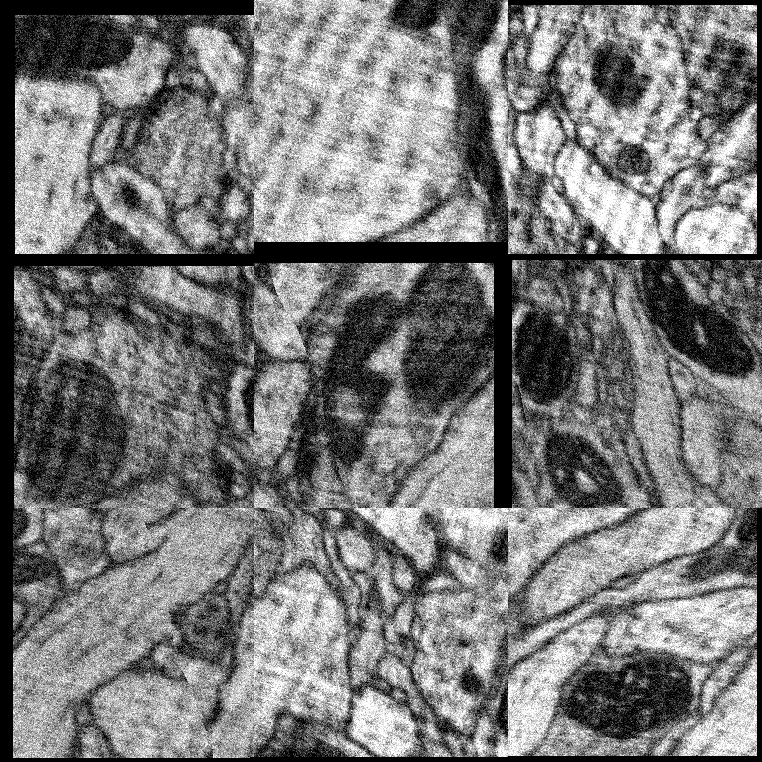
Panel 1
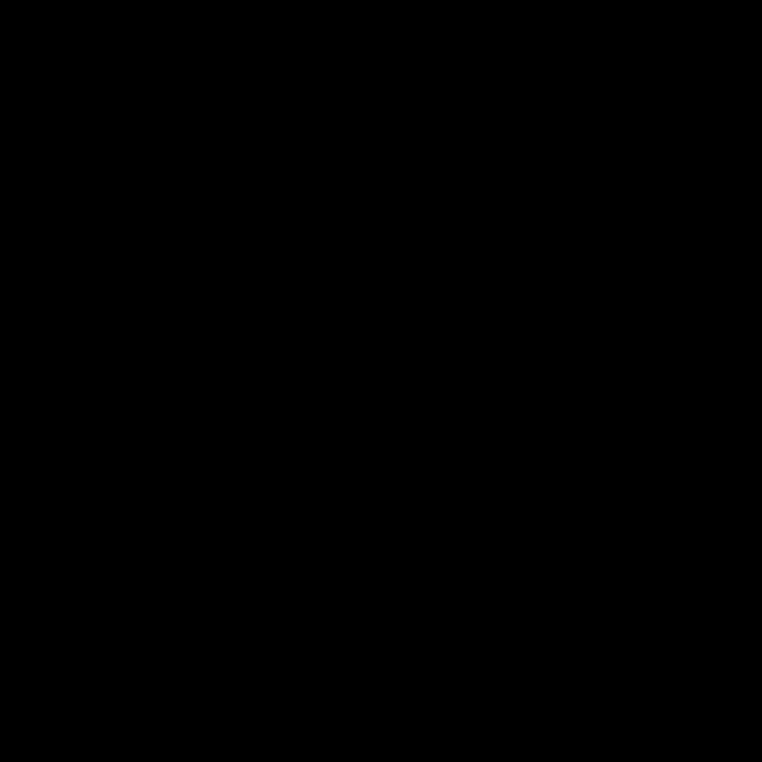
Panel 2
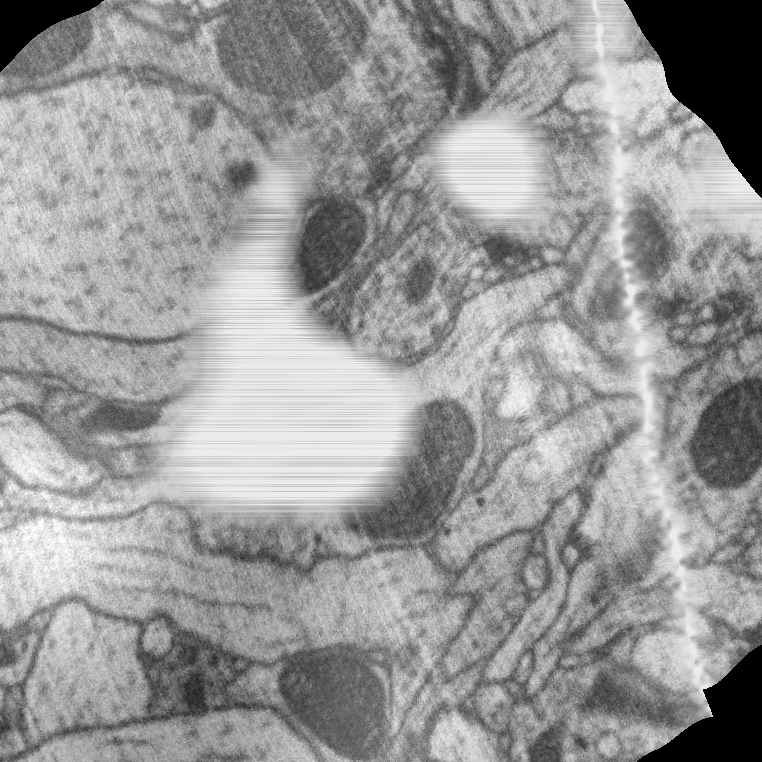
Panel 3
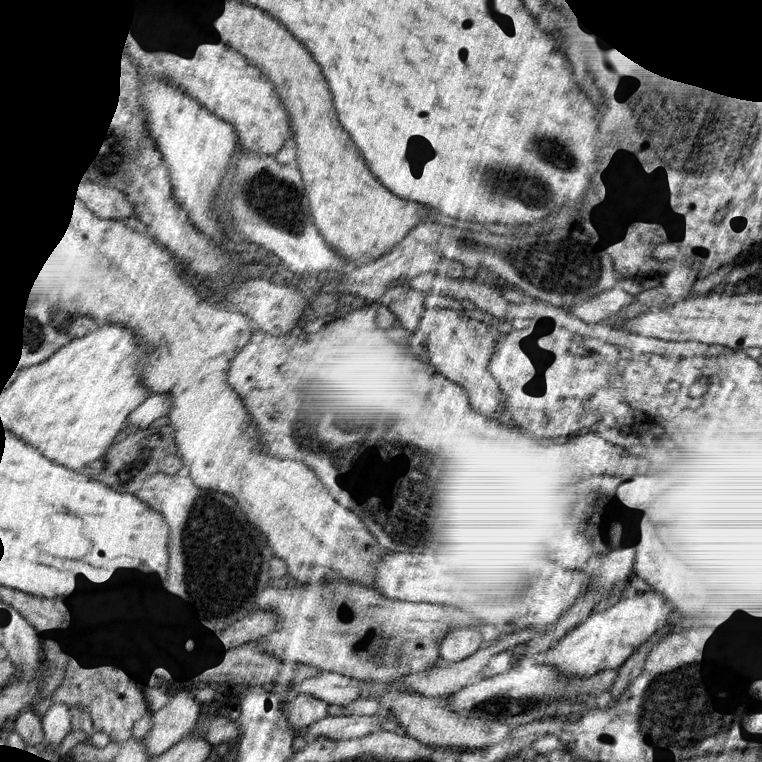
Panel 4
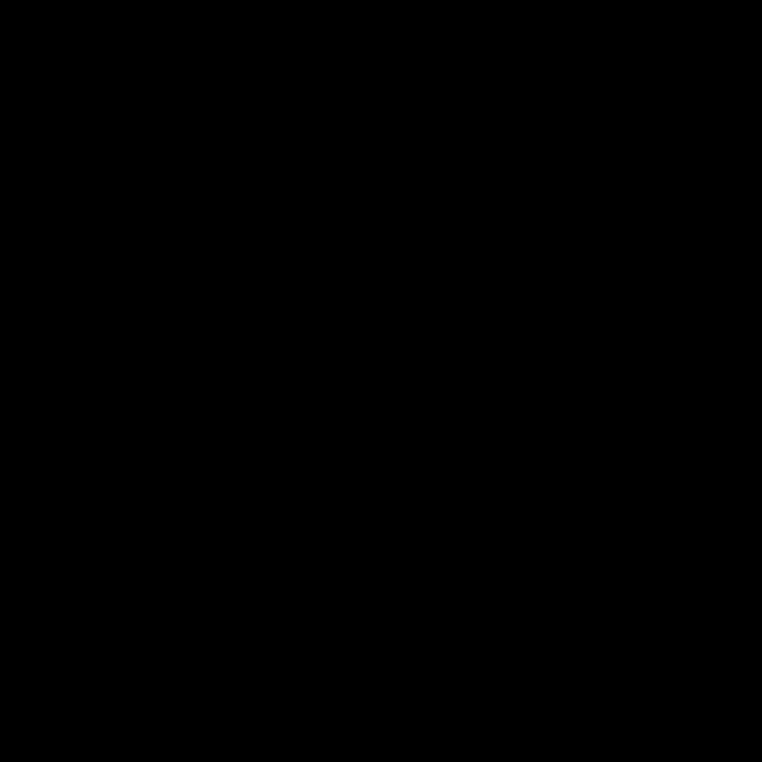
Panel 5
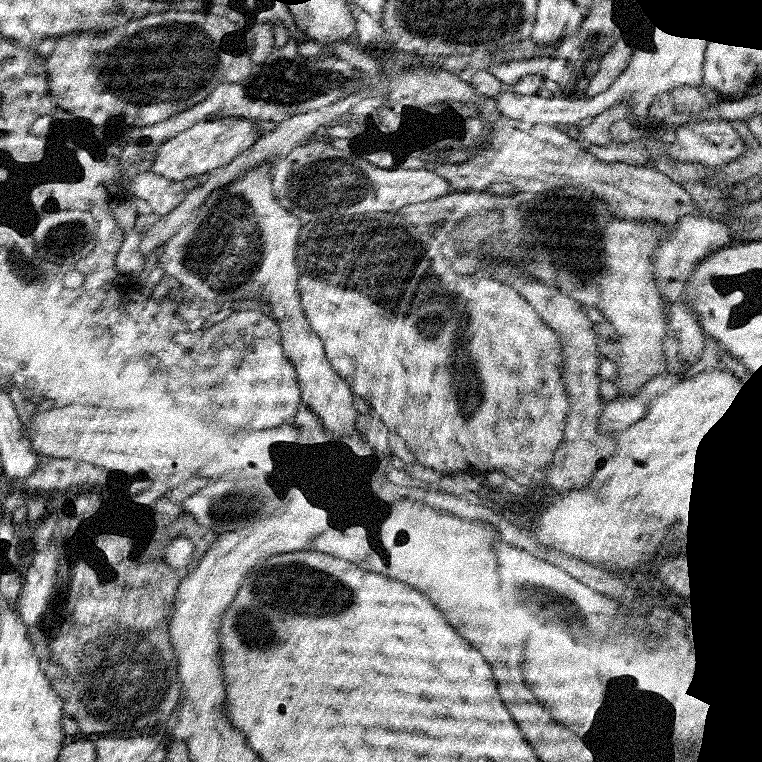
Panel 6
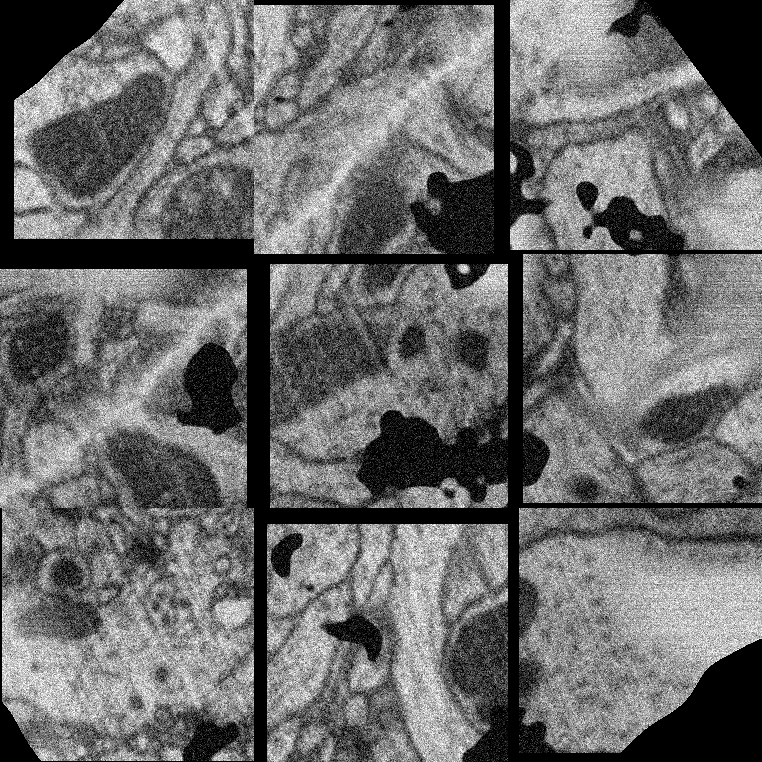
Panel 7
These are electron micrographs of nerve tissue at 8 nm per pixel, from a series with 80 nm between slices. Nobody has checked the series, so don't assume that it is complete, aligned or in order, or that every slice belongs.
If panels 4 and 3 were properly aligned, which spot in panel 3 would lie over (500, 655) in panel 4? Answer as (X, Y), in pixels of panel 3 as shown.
(565, 551)

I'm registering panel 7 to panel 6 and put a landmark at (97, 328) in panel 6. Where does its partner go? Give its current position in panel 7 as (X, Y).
(166, 608)

